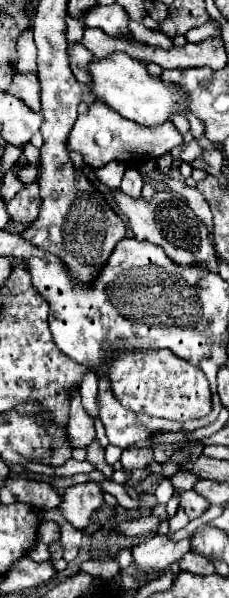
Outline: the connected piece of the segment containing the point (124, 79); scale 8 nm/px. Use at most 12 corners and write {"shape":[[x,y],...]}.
{"shape":[[124,52],[90,64],[92,96],[152,128],[190,112],[182,86]]}

